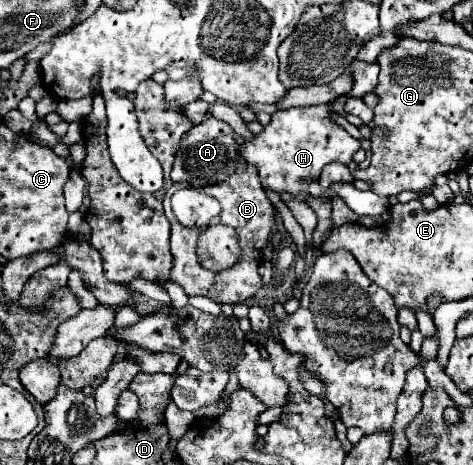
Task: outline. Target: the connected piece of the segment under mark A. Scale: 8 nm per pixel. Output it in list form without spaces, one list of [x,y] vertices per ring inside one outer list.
[[[208,114],[202,124],[194,126],[190,132],[182,136],[170,178],[174,182],[186,182],[192,188],[204,188],[204,186],[212,186],[214,182],[222,182],[236,170],[236,158],[238,158],[236,148],[238,142],[232,126]]]

